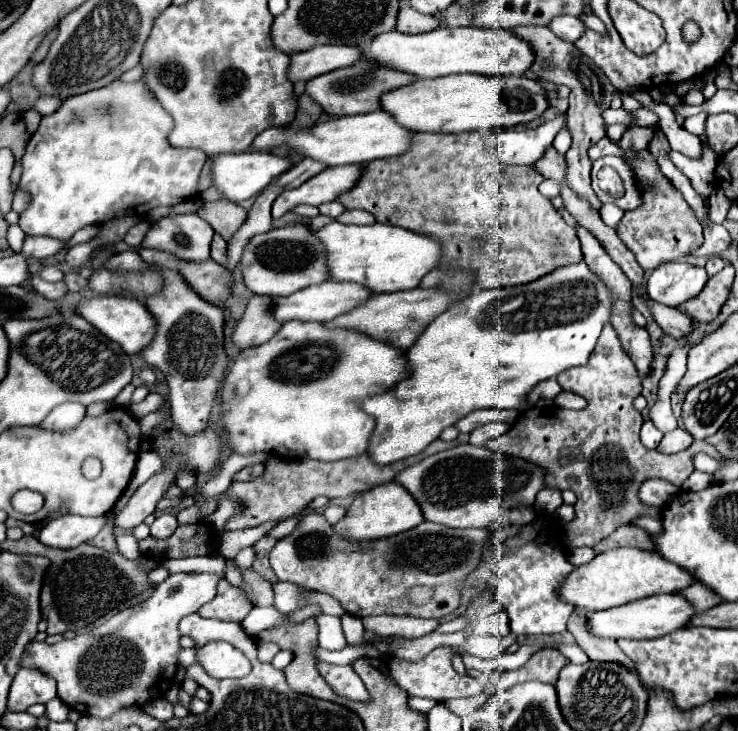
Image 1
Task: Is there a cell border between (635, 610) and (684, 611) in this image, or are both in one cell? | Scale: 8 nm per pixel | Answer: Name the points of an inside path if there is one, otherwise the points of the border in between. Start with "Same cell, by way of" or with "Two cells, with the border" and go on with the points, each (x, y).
Same cell, by way of (678, 616)

